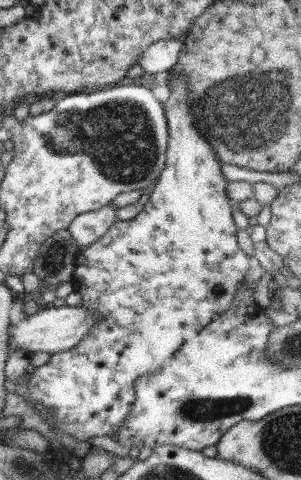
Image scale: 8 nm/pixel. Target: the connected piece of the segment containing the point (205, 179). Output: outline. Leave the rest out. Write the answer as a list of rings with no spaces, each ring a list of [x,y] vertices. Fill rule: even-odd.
[[[166,79],[166,86],[169,90],[165,108],[165,118],[167,121],[167,150],[165,151],[165,166],[160,172],[158,179],[155,181],[154,190],[150,192],[147,203],[142,207],[142,211],[138,213],[134,218],[126,221],[114,221],[108,230],[98,238],[95,242],[92,242],[89,246],[80,249],[75,255],[74,270],[72,273],[71,285],[73,290],[80,294],[80,303],[77,304],[78,308],[84,308],[84,310],[90,310],[96,314],[96,321],[94,326],[88,329],[88,333],[76,343],[76,346],[72,349],[60,351],[55,355],[49,355],[49,359],[46,363],[32,369],[27,374],[26,385],[28,402],[36,402],[36,404],[42,404],[45,406],[42,412],[46,412],[52,416],[52,422],[54,422],[54,428],[60,432],[60,434],[66,434],[71,436],[74,440],[82,440],[84,442],[90,441],[90,438],[98,438],[98,436],[113,436],[114,432],[121,428],[122,422],[124,422],[124,416],[128,414],[128,410],[132,408],[132,402],[134,402],[134,390],[133,385],[136,378],[144,376],[144,374],[150,374],[150,372],[156,372],[164,366],[166,360],[170,360],[170,356],[182,346],[182,340],[186,337],[190,337],[200,328],[204,328],[204,325],[210,322],[210,318],[216,314],[222,314],[224,310],[232,306],[234,294],[238,290],[238,286],[243,284],[244,276],[248,270],[249,259],[238,248],[236,242],[237,228],[232,222],[232,215],[230,215],[230,200],[226,197],[226,184],[227,181],[223,179],[220,172],[221,163],[216,159],[213,151],[209,148],[209,145],[201,138],[201,135],[193,128],[192,116],[190,115],[187,100],[188,100],[188,84],[182,82],[182,80]]]

